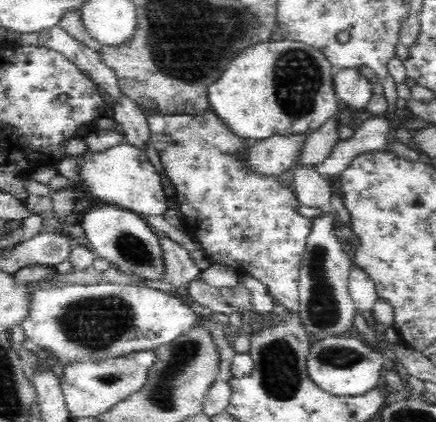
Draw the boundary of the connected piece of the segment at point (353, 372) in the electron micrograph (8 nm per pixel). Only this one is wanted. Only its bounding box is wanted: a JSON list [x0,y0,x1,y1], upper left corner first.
[307,338,385,396]

